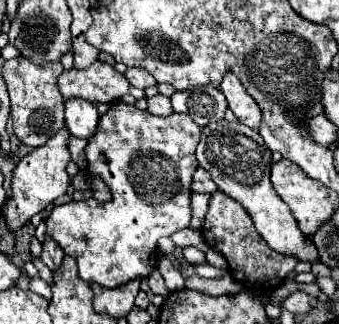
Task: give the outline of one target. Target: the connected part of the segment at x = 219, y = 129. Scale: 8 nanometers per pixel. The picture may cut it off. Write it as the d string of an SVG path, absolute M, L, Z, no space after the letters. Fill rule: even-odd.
M223 119L219 123L211 123L203 127L201 141L197 145L197 161L213 175L213 181L217 183L219 191L237 199L247 209L259 235L269 243L269 247L305 263L321 263L317 247L301 233L297 219L293 217L289 207L283 203L283 199L275 193L271 185L269 175L271 175L273 159L259 131L245 127L239 121L229 123Z

